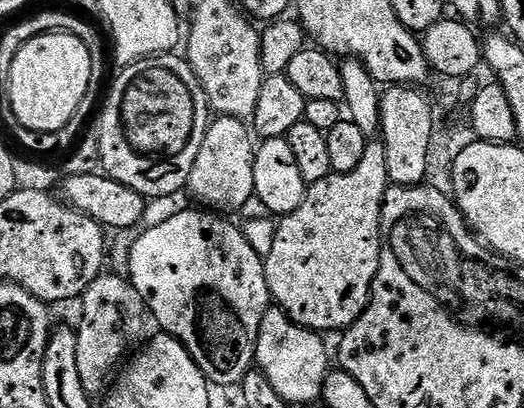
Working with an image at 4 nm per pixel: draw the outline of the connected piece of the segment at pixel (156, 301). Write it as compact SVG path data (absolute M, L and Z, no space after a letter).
M200 208L185 209L182 213L173 213L166 221L161 221L158 225L153 225L149 230L141 231L135 240L135 245L131 248L129 259L128 278L133 282L135 291L139 291L139 295L143 295L145 300L145 308L155 320L161 324L160 328L168 333L171 337L176 337L178 341L183 343L185 350L195 359L195 363L203 371L206 381L217 385L233 385L240 386L245 380L245 376L250 373L255 365L255 354L257 351L257 340L259 339L259 331L263 323L263 315L271 307L271 298L269 296L269 288L267 287L267 279L265 278L265 263L263 258L256 253L250 243L244 237L242 230L231 222L224 221L224 216L218 215L213 211L202 211Z

